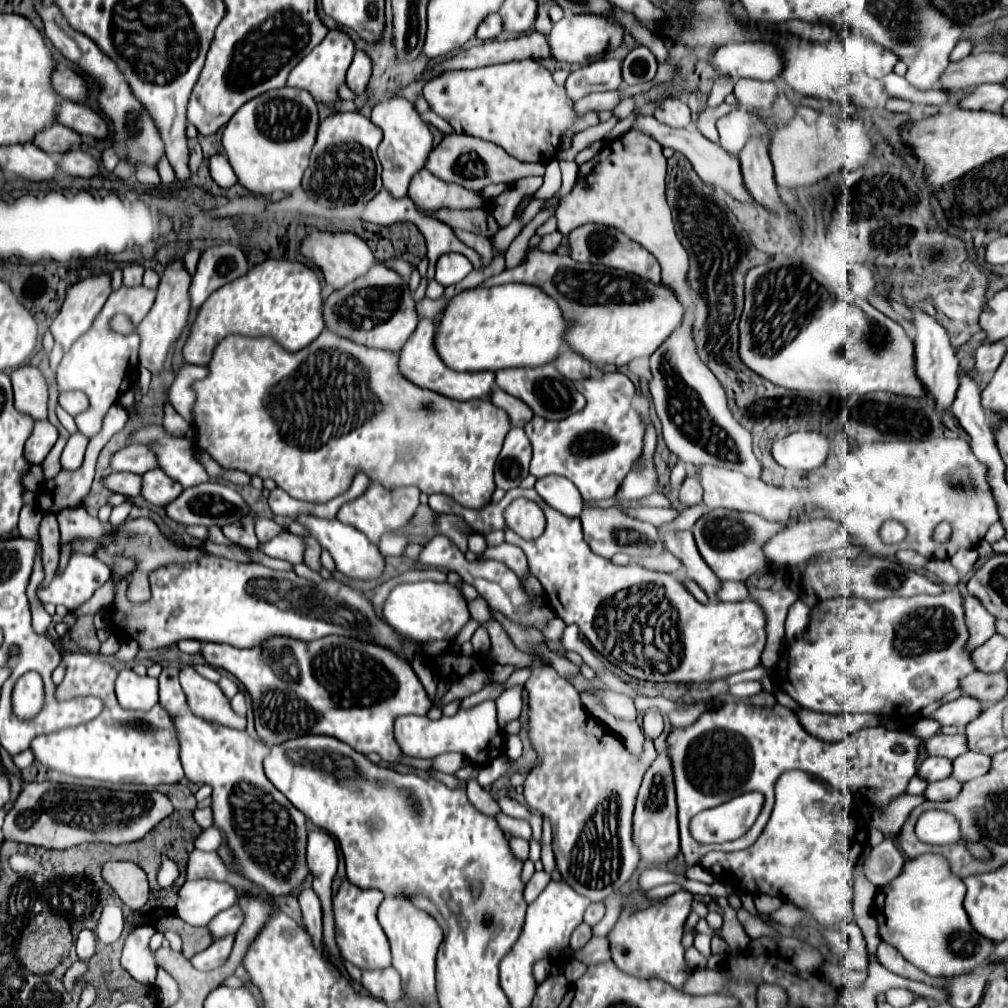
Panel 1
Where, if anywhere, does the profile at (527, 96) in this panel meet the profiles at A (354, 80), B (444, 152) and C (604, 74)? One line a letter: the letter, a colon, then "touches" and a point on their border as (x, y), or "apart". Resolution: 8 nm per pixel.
A: apart
B: touches (501, 148)
C: touches (566, 94)

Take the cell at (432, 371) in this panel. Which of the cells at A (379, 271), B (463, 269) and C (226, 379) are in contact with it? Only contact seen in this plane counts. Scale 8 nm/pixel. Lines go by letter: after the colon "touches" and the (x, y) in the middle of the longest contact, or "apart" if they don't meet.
A: touches (410, 336)
B: apart
C: touches (432, 390)

